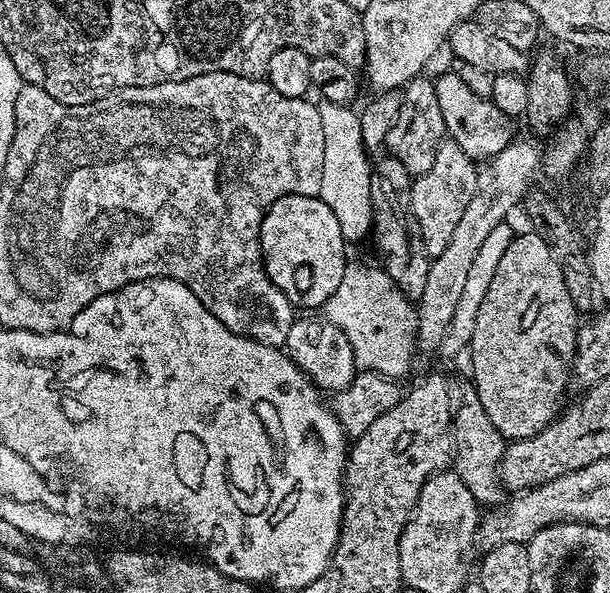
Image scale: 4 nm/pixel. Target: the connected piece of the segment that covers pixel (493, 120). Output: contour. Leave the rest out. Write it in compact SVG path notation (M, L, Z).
M454 71L436 77L434 89L436 99L440 102L440 114L444 114L447 137L454 140L456 146L460 146L460 150L464 150L464 154L468 154L471 160L475 162L490 160L515 139L515 121L506 116L504 110L496 110L492 101L475 94L461 78L456 78Z

